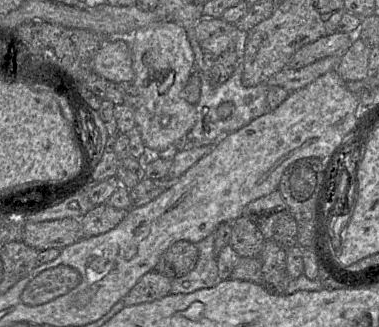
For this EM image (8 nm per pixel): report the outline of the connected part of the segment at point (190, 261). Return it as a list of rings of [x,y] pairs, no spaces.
[[[179,240],[160,256],[154,270],[170,279],[181,277],[195,267],[197,260],[196,245],[186,240]]]

